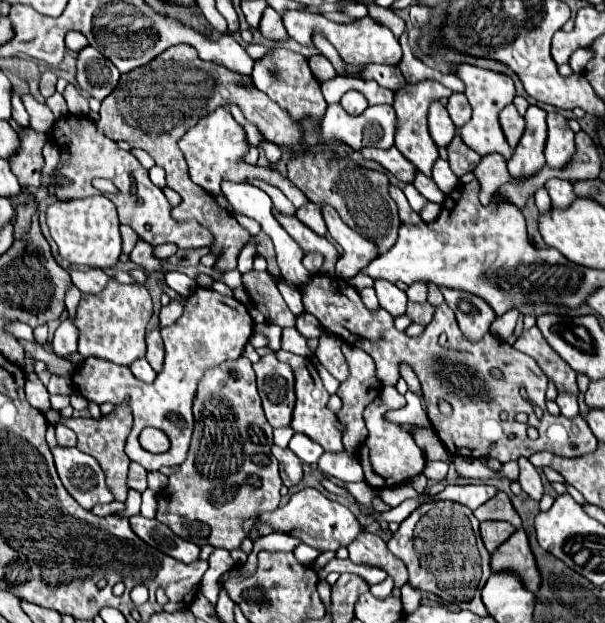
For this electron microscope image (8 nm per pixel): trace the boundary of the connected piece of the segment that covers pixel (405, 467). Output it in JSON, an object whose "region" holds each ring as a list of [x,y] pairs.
{"region":[[[384,387],[382,393],[364,409],[364,421],[368,427],[368,437],[366,437],[366,443],[358,449],[356,459],[358,459],[358,463],[362,463],[364,477],[374,489],[400,485],[400,483],[412,479],[414,475],[420,475],[424,469],[426,459],[424,459],[422,449],[416,445],[412,433],[404,431],[400,425],[394,425],[394,423],[384,419],[386,411],[402,409],[404,405],[406,405],[406,399],[404,399],[404,395],[400,395],[396,391],[396,387]]]}

